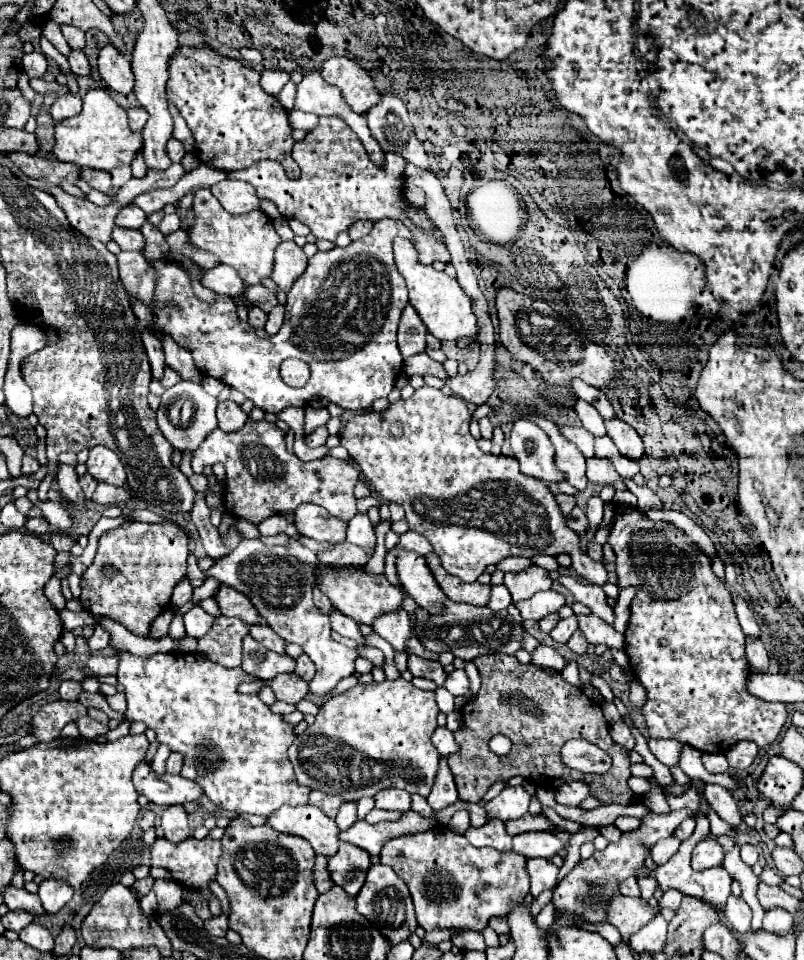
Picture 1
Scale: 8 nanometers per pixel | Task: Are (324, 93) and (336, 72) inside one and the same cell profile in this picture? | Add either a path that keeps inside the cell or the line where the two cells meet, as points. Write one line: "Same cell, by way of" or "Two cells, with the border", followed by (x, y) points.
Two cells, with the border (319, 71), (322, 78), (328, 84), (340, 89), (346, 104), (354, 112), (366, 115)

